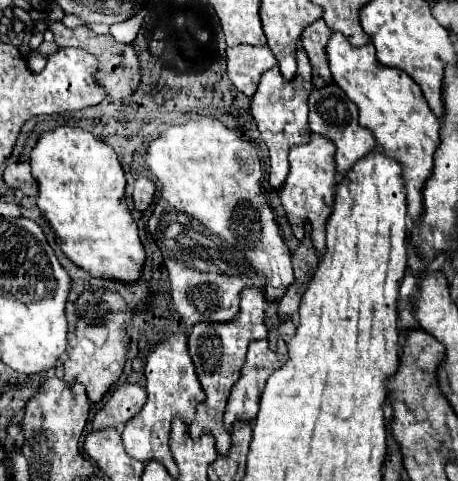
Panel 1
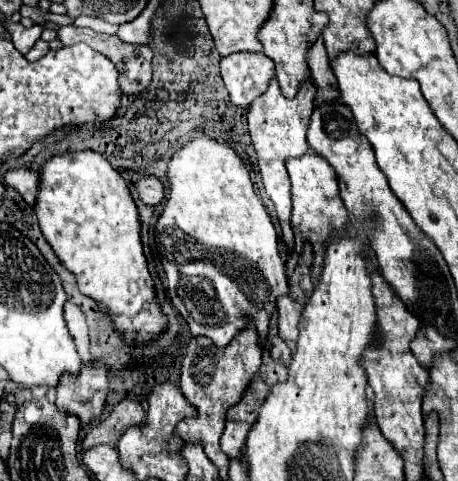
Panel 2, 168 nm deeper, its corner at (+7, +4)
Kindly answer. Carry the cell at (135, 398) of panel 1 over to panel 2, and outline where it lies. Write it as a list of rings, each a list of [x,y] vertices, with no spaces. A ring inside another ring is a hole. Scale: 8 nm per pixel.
[[[123,398],[113,406],[111,414],[103,422],[89,430],[89,434],[83,438],[83,448],[87,450],[97,444],[117,444],[121,432],[125,432],[125,428],[133,424],[141,424],[143,418],[145,418],[143,406],[137,400]]]

